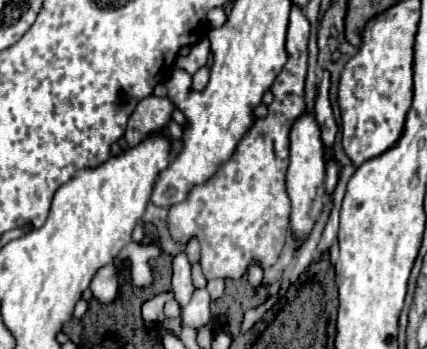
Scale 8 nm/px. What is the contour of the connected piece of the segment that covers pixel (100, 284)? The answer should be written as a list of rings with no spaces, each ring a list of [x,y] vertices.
[[[119,261],[107,265],[105,269],[99,269],[99,273],[91,281],[91,293],[103,305],[113,303],[113,299],[117,295],[117,265],[119,265]]]

